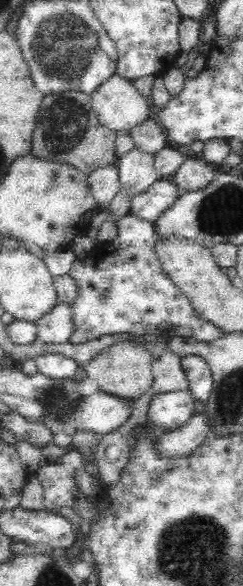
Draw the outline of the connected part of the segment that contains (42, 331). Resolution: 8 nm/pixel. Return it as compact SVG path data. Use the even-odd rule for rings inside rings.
M55 302L32 323L37 337L45 343L65 343L73 329L72 309L68 303Z

